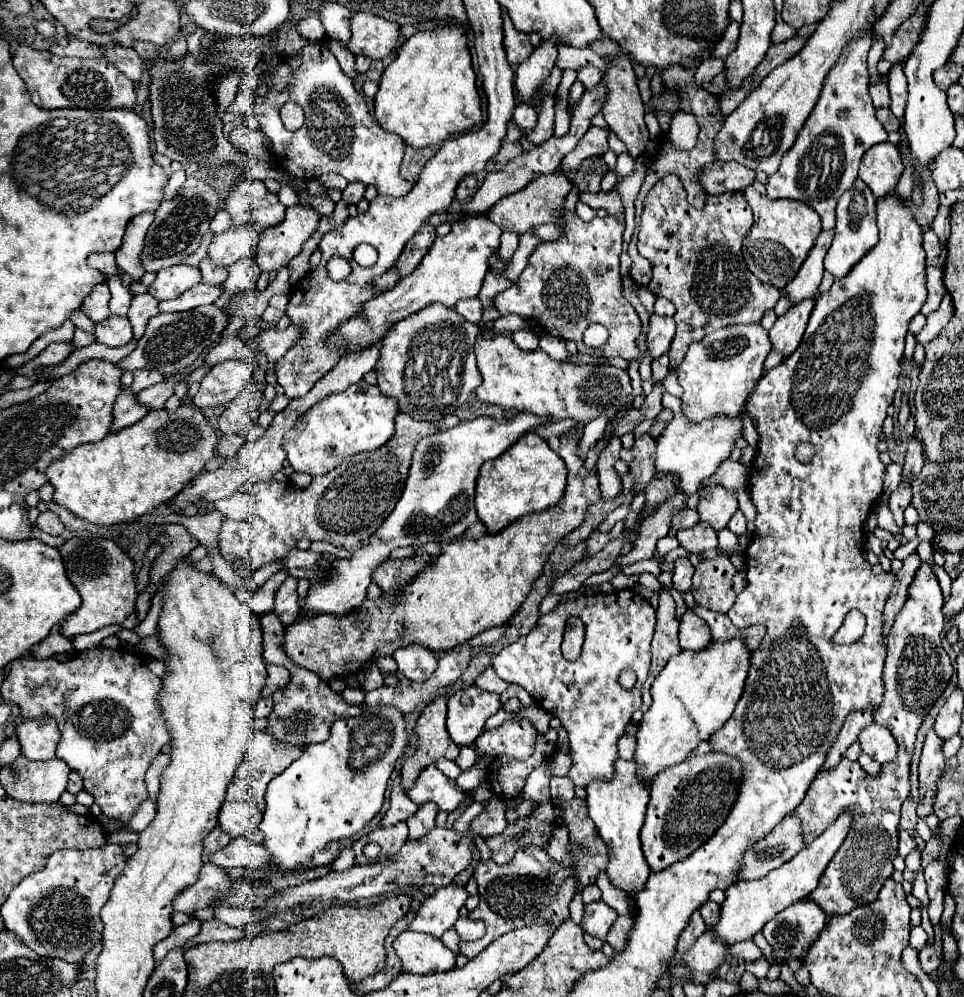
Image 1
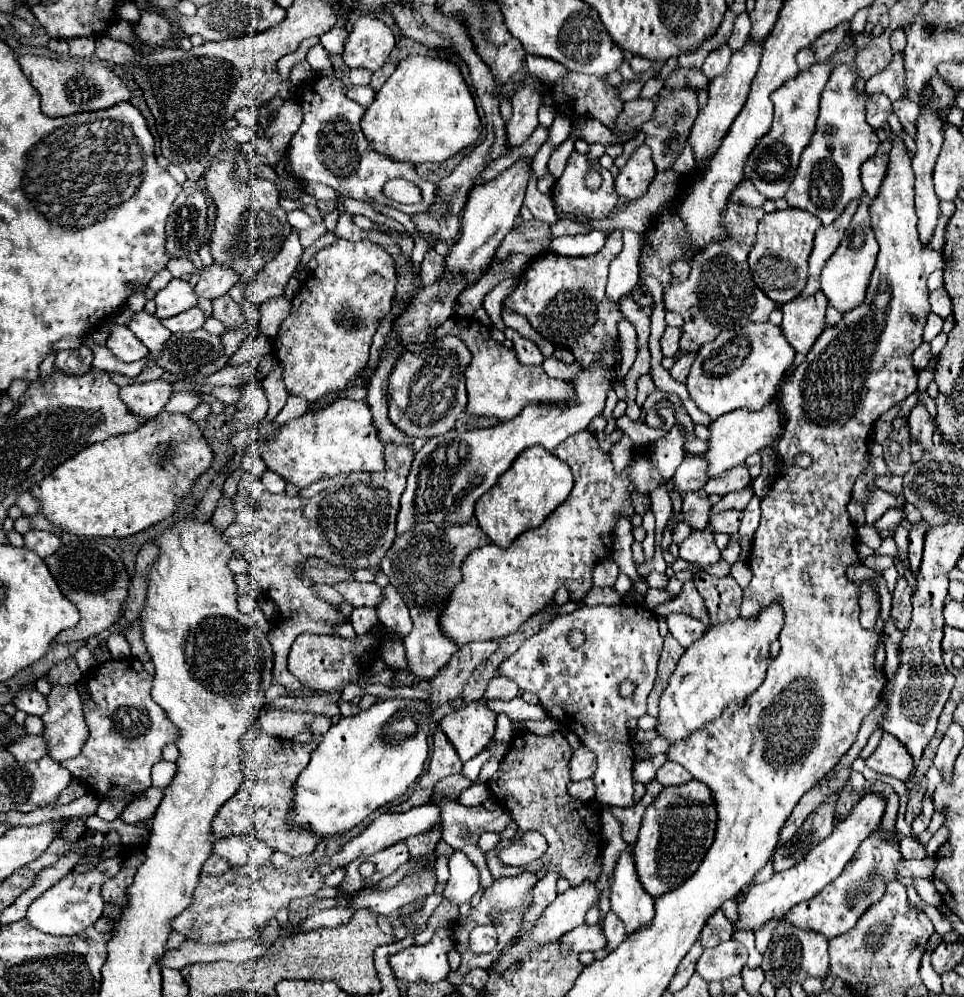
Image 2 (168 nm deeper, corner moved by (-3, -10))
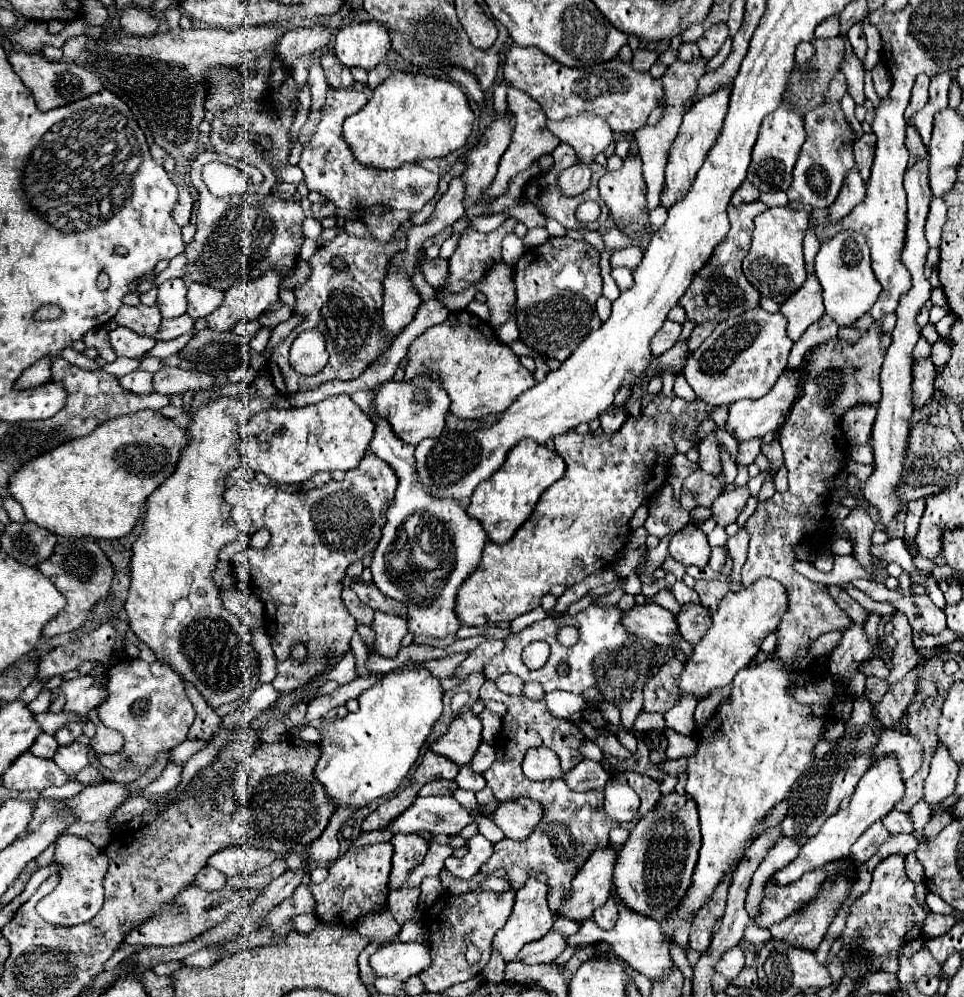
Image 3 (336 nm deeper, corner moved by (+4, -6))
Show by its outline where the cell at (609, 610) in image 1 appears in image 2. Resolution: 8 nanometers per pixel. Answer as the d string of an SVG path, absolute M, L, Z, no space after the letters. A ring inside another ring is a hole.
M618 603L618 605L596 605L596 607L580 607L566 615L556 615L550 625L540 629L536 635L526 639L522 647L508 659L500 663L498 673L512 679L520 685L522 691L536 693L540 697L540 705L546 709L548 717L562 723L568 731L572 731L580 743L596 755L598 769L594 773L596 785L596 801L612 807L632 807L632 765L634 765L634 747L630 745L630 729L628 719L640 719L646 715L646 697L654 687L656 665L662 651L662 637L658 633L656 615L640 603ZM572 631L582 631L586 641L582 647L572 647L568 637ZM624 679L632 679L636 683L636 693L630 699L622 699L618 687Z

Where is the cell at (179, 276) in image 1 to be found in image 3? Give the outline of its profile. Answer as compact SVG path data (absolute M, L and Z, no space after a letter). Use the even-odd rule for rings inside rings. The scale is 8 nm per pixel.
M169 279L159 285L157 293L157 305L161 309L161 315L165 319L179 317L187 311L187 285L183 279Z

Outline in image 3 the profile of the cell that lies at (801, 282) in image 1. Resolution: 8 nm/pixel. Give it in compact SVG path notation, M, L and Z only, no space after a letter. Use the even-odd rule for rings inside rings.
M853 167L841 187L839 197L835 199L835 203L829 207L829 219L831 221L839 221L841 217L849 215L853 211L855 205L859 205L865 199L865 183L859 177L859 169Z

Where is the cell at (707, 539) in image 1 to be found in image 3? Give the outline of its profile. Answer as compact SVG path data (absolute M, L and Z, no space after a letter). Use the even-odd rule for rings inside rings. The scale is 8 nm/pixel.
M689 525L683 531L675 533L669 541L669 555L675 561L683 563L685 567L687 565L705 567L709 561L709 553L711 553L711 547L707 543L707 537L695 525Z

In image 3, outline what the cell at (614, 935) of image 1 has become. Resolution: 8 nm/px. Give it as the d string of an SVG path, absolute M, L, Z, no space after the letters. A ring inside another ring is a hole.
M609 897L609 901L593 911L593 921L601 927L601 929L613 929L615 921L617 921L619 913L617 913L617 899Z

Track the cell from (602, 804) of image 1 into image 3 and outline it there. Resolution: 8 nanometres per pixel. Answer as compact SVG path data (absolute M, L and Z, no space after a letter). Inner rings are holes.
M619 905L619 921L617 921L615 929L604 931L592 919L589 919L582 923L575 935L567 938L568 946L588 945L600 941L613 945L617 957L627 961L639 973L643 973L649 981L659 981L659 977L665 977L675 967L673 959L669 955L669 943L665 941L663 931L661 931L661 923L657 923L657 921L653 921L649 917L637 915L637 913L629 911L623 905Z

